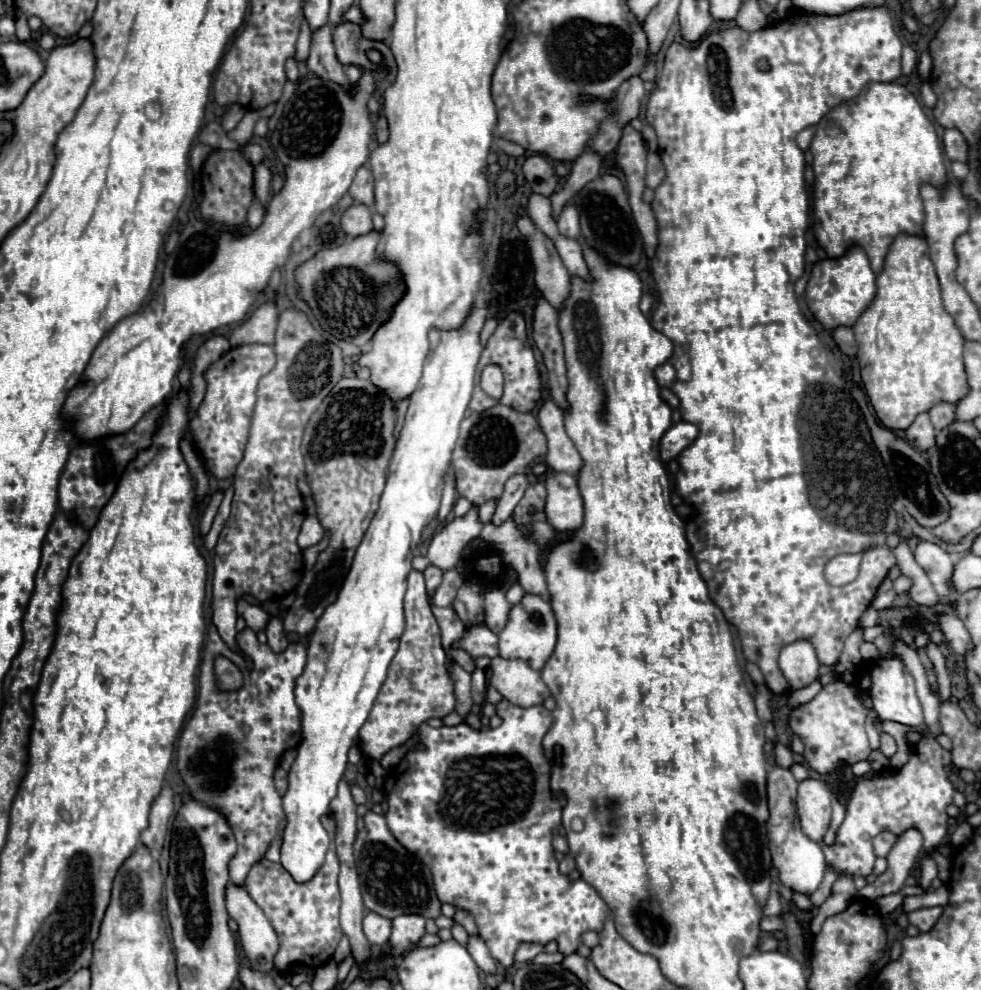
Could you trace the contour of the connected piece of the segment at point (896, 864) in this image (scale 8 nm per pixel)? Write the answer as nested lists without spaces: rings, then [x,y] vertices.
[[[909,828],[903,834],[899,834],[895,846],[887,854],[887,864],[889,864],[887,872],[881,874],[873,884],[859,890],[857,892],[859,898],[863,898],[867,902],[875,902],[879,896],[899,892],[915,866],[921,846],[923,846],[923,836],[917,828]]]

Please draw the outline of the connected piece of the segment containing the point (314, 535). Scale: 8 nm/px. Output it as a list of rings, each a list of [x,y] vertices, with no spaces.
[[[307,516],[301,526],[301,532],[299,532],[299,546],[305,550],[305,548],[317,544],[323,538],[323,534],[325,532],[323,532],[317,516]]]

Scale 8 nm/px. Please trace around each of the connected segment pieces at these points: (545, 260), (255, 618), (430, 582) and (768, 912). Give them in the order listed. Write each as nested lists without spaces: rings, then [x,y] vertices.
[[[519,208],[517,216],[517,230],[527,240],[531,252],[535,284],[555,308],[561,308],[563,300],[569,296],[569,272],[563,268],[563,260],[559,260],[555,244],[551,244],[551,240],[547,240],[547,236],[535,228],[535,222],[527,216],[527,212]]]
[[[237,600],[237,612],[239,612],[239,616],[243,616],[243,620],[247,622],[247,626],[249,626],[251,630],[255,630],[255,632],[263,630],[263,628],[265,628],[265,622],[267,622],[267,618],[269,618],[267,612],[263,612],[263,610],[257,608],[257,606],[247,604],[245,600]]]
[[[427,566],[423,574],[425,574],[425,582],[427,582],[427,592],[433,594],[435,588],[441,584],[441,576],[443,576],[443,572],[441,572],[437,566]]]
[[[773,888],[769,898],[767,898],[767,904],[763,906],[763,914],[765,916],[779,916],[781,914],[781,902],[779,902],[779,892]]]

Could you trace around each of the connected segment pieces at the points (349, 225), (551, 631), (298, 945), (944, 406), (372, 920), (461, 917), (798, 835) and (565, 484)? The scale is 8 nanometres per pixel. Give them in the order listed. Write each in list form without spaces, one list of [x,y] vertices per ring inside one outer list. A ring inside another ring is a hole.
[[[353,204],[345,210],[343,218],[341,218],[341,228],[345,230],[345,234],[349,238],[355,238],[355,236],[363,236],[367,232],[373,230],[373,220],[371,220],[373,212],[369,206],[365,204]]]
[[[525,594],[519,604],[513,604],[509,610],[509,620],[503,632],[499,634],[499,654],[503,658],[521,658],[531,668],[541,670],[549,656],[553,654],[557,640],[557,622],[553,622],[553,610],[551,604],[537,596],[537,594]]]
[[[323,816],[323,828],[331,836],[329,852],[319,872],[307,884],[299,884],[291,880],[291,874],[281,864],[269,862],[267,858],[257,860],[251,866],[245,880],[245,890],[261,906],[261,910],[265,912],[265,916],[269,918],[269,922],[273,924],[279,936],[279,952],[273,964],[275,964],[275,970],[281,974],[285,974],[285,970],[289,972],[293,964],[319,968],[321,964],[329,962],[343,936],[339,926],[339,888],[337,888],[339,858],[337,858],[335,842],[333,842],[335,820],[331,816]],[[285,934],[287,934],[287,946],[285,946]]]
[[[939,402],[939,404],[935,404],[935,408],[929,410],[929,416],[931,416],[931,422],[933,422],[935,430],[941,430],[941,428],[945,428],[947,424],[951,424],[955,420],[953,404]]]
[[[367,912],[363,918],[363,932],[371,944],[385,946],[391,936],[391,920],[385,916],[375,916],[375,912]]]
[[[457,910],[455,912],[455,916],[453,916],[453,920],[455,922],[459,922],[469,934],[477,934],[477,926],[475,926],[475,920],[473,920],[473,916],[467,912],[467,910]]]
[[[775,766],[767,774],[767,806],[769,806],[769,820],[767,820],[767,838],[769,850],[773,858],[773,866],[779,870],[781,882],[795,892],[813,894],[825,876],[825,856],[821,846],[813,842],[809,836],[803,834],[799,826],[799,816],[795,808],[797,796],[797,780],[787,768]]]
[[[551,470],[545,476],[547,498],[545,518],[555,530],[577,530],[583,524],[583,500],[577,488],[577,478],[567,472]]]

